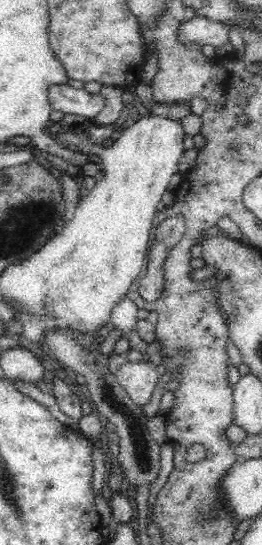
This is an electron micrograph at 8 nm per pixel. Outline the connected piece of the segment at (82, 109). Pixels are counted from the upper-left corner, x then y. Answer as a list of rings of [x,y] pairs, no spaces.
[[[61,83],[47,87],[47,98],[52,110],[64,115],[81,116],[86,119],[86,126],[101,113],[106,103],[102,92],[93,95],[83,88],[75,89]]]

